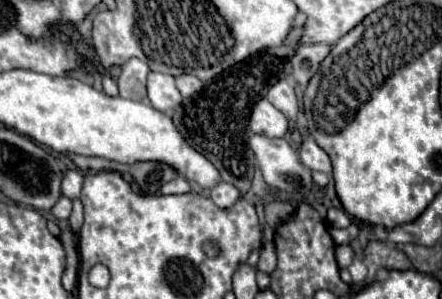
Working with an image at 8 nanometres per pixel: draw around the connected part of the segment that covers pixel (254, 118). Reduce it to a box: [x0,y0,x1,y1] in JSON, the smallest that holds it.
[249,97,289,137]

